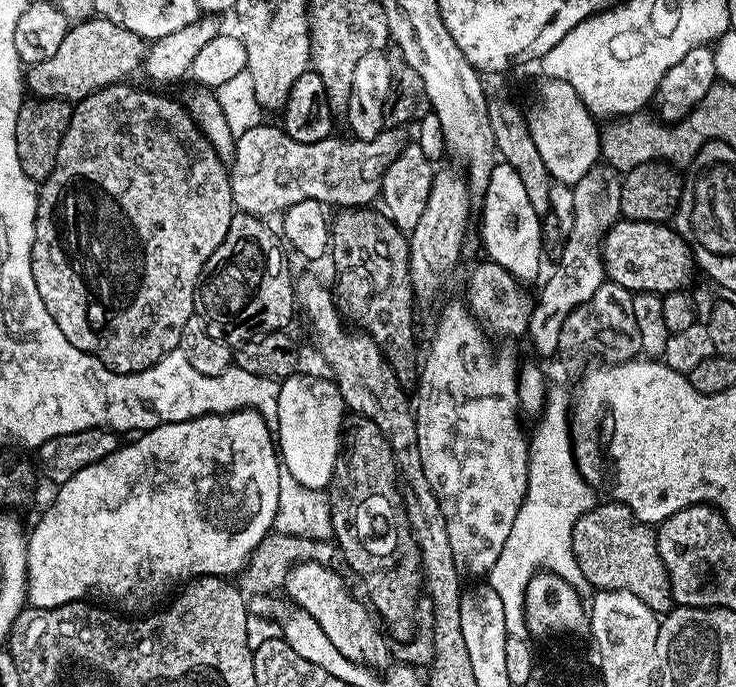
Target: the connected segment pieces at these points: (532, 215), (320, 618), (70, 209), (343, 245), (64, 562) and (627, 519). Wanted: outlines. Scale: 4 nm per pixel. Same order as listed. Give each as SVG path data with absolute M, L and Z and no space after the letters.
M497 166L490 174L488 189L482 197L484 209L480 212L480 240L491 263L502 266L521 282L532 280L540 272L543 242L541 240L542 216L530 206L522 178L507 166Z
M306 562L292 567L282 584L283 587L288 587L288 596L292 599L291 603L295 607L301 608L306 614L310 614L314 618L314 622L318 622L318 626L322 626L326 638L330 638L330 642L334 642L336 649L342 650L342 654L346 654L346 658L363 662L377 670L387 669L390 664L390 661L388 661L388 658L390 659L390 640L382 631L381 625L374 619L373 613L366 607L365 601L363 599L360 599L361 601L355 600L348 593L348 588L344 585L344 579L345 577L341 573L330 570L326 566Z
M128 82L119 84L107 84L105 88L98 88L95 92L91 92L86 98L75 101L72 109L72 117L70 118L70 126L66 126L66 134L62 134L62 146L58 146L58 158L54 162L54 170L38 188L38 199L36 202L36 225L34 226L34 246L32 247L32 269L34 270L34 286L38 286L38 294L42 294L42 302L46 306L46 310L50 310L50 318L54 318L54 322L58 322L58 330L62 330L62 334L66 334L66 338L74 346L78 346L78 350L89 352L94 358L98 358L110 369L111 372L141 372L150 366L158 363L166 354L177 351L180 347L180 339L182 338L182 330L186 326L186 322L194 314L194 309L198 304L198 285L200 283L200 271L204 269L204 264L210 258L210 254L214 254L214 250L218 250L218 246L222 246L222 238L226 238L226 230L230 230L230 222L234 215L234 205L232 203L231 182L229 180L229 169L226 167L225 161L216 152L215 146L208 140L204 132L196 124L196 119L192 117L191 112L183 103L180 104L176 100L171 100L168 96L159 96L156 92L143 92L140 88L131 88Z
M372 206L341 207L330 220L330 261L337 272L334 295L336 309L353 329L365 332L382 350L388 364L395 370L400 385L415 389L418 383L418 352L416 328L412 325L412 280L408 272L409 237L383 211Z
M241 408L239 412L199 416L193 420L183 420L150 428L133 440L136 440L133 444L125 443L117 448L114 454L94 462L94 466L86 466L86 470L78 470L74 478L59 485L57 492L60 493L57 494L56 501L45 510L44 517L36 524L36 529L33 532L31 529L28 536L27 598L27 603L31 607L57 608L75 600L83 600L115 606L124 614L144 614L155 609L161 603L159 600L172 587L175 589L177 585L189 578L198 576L232 578L235 572L243 573L248 567L248 561L252 558L252 552L267 538L269 532L273 531L278 510L282 461L278 455L278 444L274 439L273 429L262 413L253 412L250 408Z
M597 503L574 526L572 553L576 555L582 574L597 589L630 590L634 598L642 598L657 614L672 611L674 601L666 566L658 554L655 531L641 524L625 504Z

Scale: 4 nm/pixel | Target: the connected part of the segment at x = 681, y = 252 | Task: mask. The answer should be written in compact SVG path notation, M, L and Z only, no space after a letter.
M620 219L603 235L601 258L607 279L635 294L652 292L661 296L685 289L695 261L688 244L667 223Z

